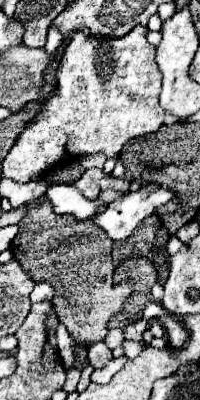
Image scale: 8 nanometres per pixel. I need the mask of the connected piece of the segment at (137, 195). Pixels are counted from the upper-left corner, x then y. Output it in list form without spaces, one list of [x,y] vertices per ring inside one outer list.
[[[139,188],[113,200],[103,212],[91,216],[91,222],[105,230],[111,240],[125,240],[139,226],[141,220],[151,216],[157,206],[167,204],[175,194],[171,190]]]

